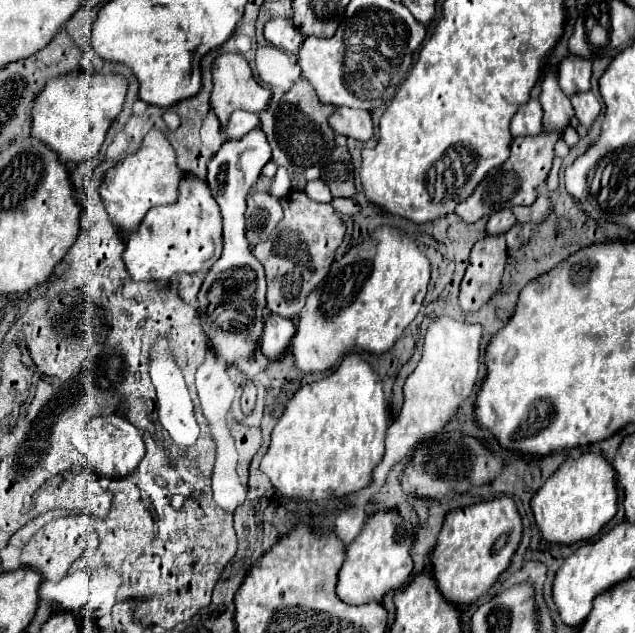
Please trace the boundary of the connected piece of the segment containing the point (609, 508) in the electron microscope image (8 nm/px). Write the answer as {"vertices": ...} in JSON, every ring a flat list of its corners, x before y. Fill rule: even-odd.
{"vertices":[[593,451,567,459,533,495,531,509,541,537,551,543,577,543,595,537,617,513,617,475,611,463]]}

